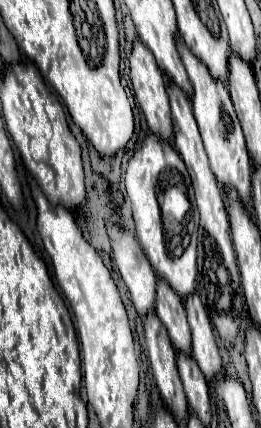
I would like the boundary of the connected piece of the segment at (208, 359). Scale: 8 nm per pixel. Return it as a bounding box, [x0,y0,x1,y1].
[184,294,222,382]

